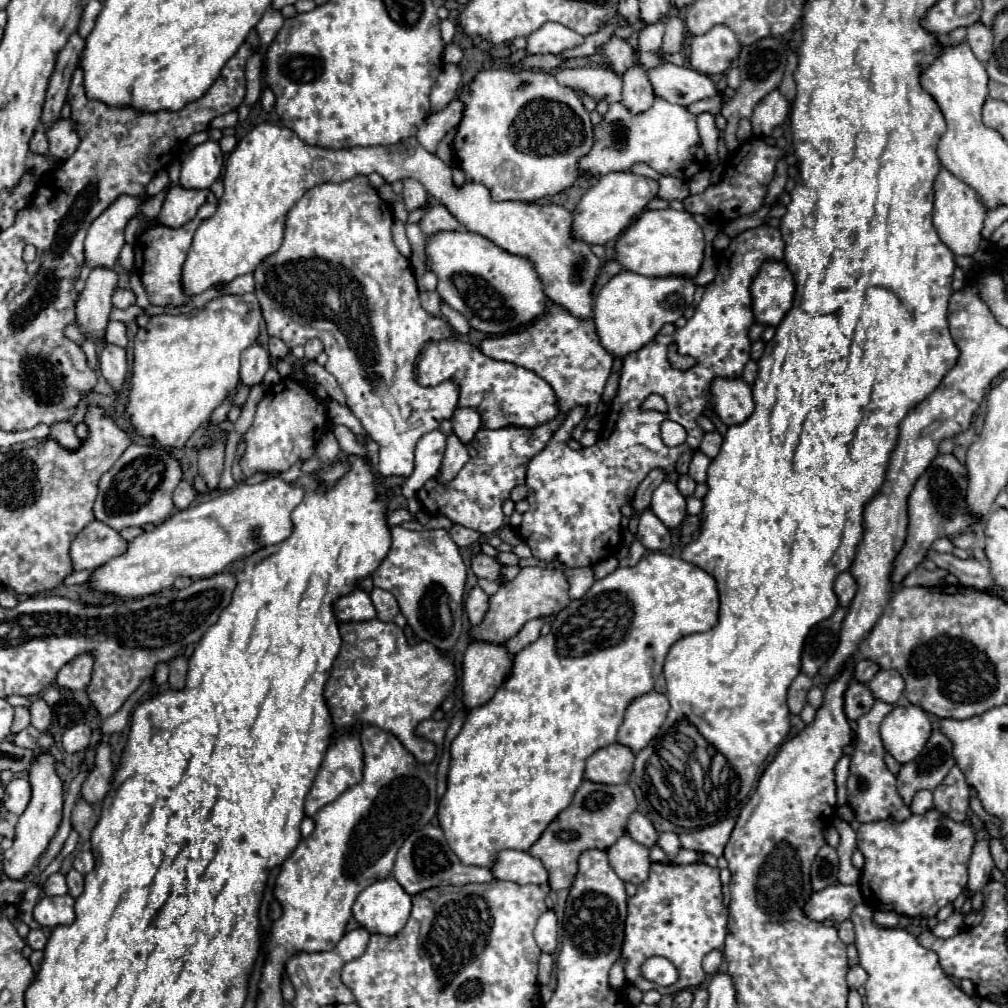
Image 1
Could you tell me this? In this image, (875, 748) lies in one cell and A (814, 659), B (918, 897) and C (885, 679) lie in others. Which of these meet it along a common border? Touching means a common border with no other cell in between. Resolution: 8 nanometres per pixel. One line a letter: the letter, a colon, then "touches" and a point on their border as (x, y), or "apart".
A: apart
B: touches (888, 819)
C: touches (885, 702)

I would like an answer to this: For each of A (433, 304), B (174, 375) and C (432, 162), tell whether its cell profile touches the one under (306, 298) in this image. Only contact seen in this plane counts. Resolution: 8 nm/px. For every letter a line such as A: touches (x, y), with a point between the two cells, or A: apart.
A: touches (425, 309)
B: touches (259, 304)
C: touches (300, 198)

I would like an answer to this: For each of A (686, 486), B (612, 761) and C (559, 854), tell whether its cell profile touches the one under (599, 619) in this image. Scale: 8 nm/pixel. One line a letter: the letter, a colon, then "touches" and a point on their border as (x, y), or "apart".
A: apart
B: touches (591, 754)
C: touches (556, 816)

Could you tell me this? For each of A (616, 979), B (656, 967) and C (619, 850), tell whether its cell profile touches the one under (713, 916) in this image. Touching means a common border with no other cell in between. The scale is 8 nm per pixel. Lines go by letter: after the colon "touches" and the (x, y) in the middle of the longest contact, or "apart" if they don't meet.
A: touches (624, 968)
B: touches (653, 981)
C: touches (647, 877)

